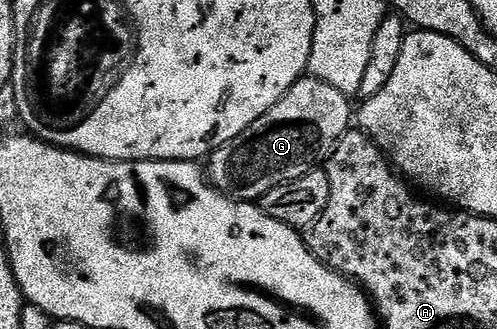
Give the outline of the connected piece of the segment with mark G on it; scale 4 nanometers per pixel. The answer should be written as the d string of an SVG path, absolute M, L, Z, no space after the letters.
M305 76L299 78L298 81L294 83L291 88L286 91L284 98L278 100L278 104L274 104L274 108L270 108L270 112L266 112L258 120L254 120L254 124L250 124L250 128L246 128L246 132L242 132L233 142L228 142L222 148L212 151L206 159L206 177L212 186L220 191L220 193L225 194L228 198L235 198L238 202L251 202L255 203L262 197L266 192L270 192L274 188L278 188L282 184L286 184L290 180L298 180L304 174L309 174L317 163L324 164L327 163L328 158L334 151L336 151L336 146L342 140L342 136L347 134L350 127L354 122L354 106L351 106L349 95L338 92L338 88L334 88L330 84L326 84L322 80L313 78L311 76Z

